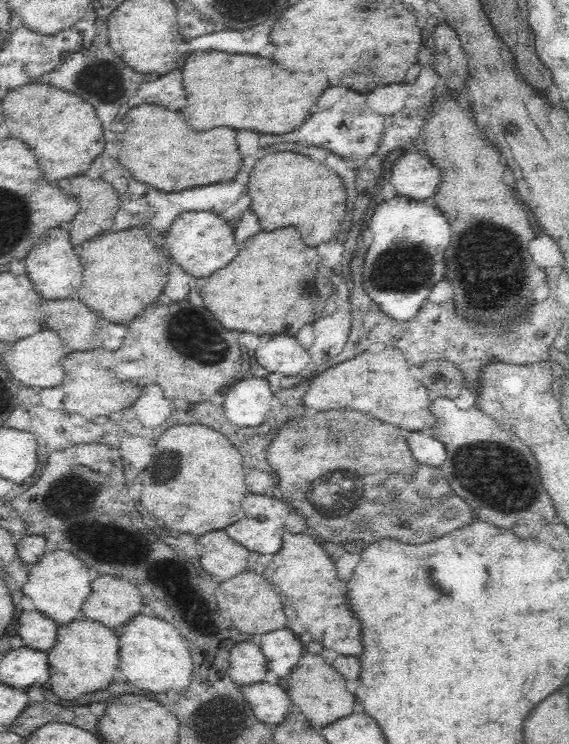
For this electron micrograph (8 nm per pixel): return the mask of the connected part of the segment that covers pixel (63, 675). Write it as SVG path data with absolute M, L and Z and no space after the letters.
M85 617L61 625L56 644L46 652L50 671L47 688L65 701L107 690L114 683L114 671L120 666L117 635L116 631L102 623Z

